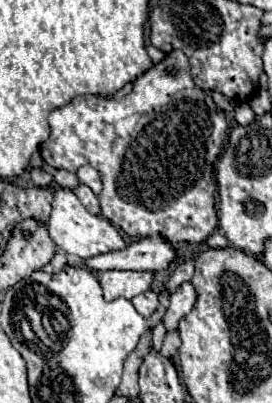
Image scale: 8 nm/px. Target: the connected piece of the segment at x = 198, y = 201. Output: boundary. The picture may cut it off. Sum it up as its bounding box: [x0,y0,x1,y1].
[41,49,227,247]

